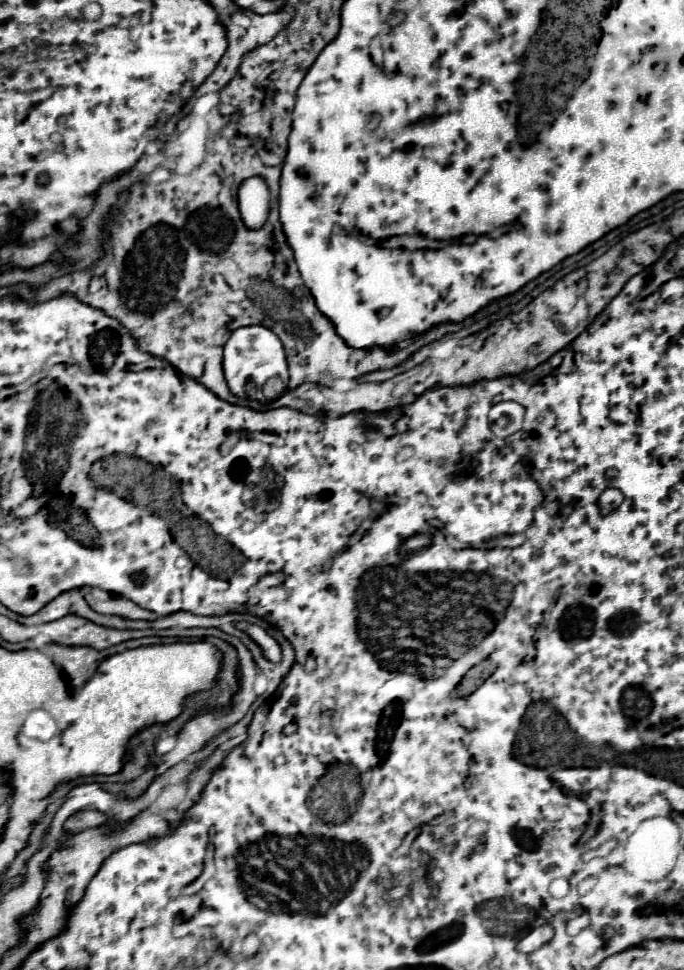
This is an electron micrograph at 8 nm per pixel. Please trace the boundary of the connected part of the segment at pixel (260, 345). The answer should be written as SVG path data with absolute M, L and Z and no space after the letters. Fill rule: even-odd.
M249 325L249 327L239 327L231 333L229 341L225 343L225 353L223 353L223 375L227 381L229 391L239 397L239 399L253 399L259 403L265 403L267 399L261 393L261 387L265 385L267 379L271 377L279 377L285 385L289 383L289 371L287 371L287 361L285 361L285 349L281 339L267 327L263 325ZM253 361L253 363L247 363ZM253 379L255 381L255 395L247 395L245 393L245 385L247 381Z

